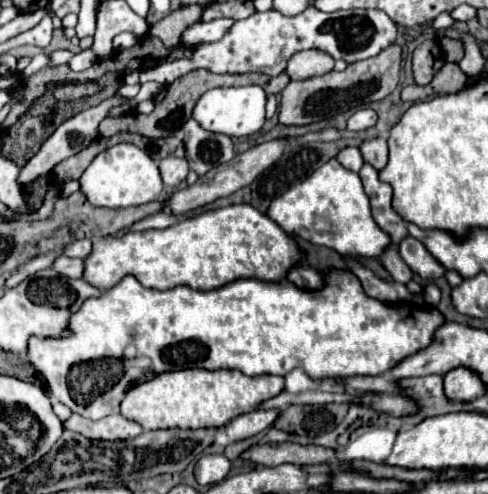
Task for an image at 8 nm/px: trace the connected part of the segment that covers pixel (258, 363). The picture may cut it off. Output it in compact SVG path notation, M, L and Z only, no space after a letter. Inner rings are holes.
M330 267L328 273L324 273L324 285L316 291L300 289L286 279L236 279L212 291L194 291L190 287L156 291L142 287L130 275L106 291L100 299L88 299L82 309L72 315L72 337L32 337L28 341L28 359L44 375L50 395L70 407L72 413L86 419L102 419L118 411L118 405L130 385L140 383L150 375L188 367L202 367L208 371L240 369L244 375L286 375L294 367L302 365L312 379L382 375L390 371L390 365L398 365L402 357L410 357L410 353L426 349L426 345L430 345L430 337L434 337L434 329L442 323L446 323L446 319L436 307L418 305L414 301L378 301L364 293L360 279L352 271L336 267ZM128 345L134 351L130 361ZM118 367L122 367L122 377L118 381L110 381L110 375L120 371Z

